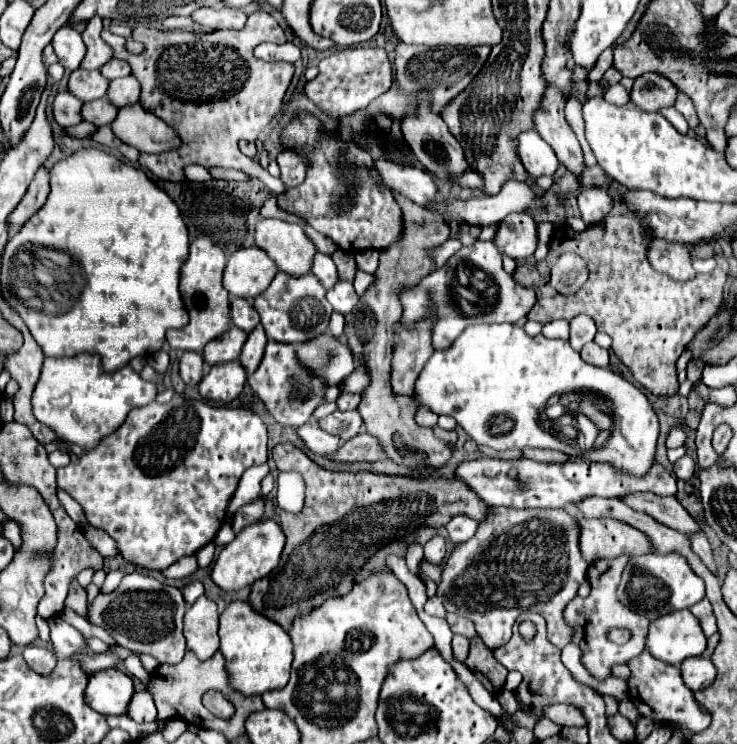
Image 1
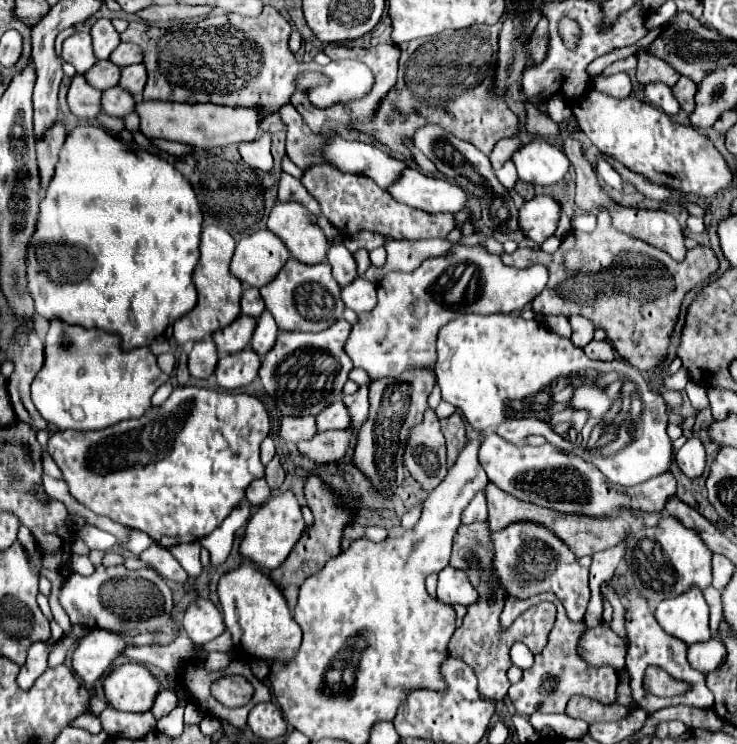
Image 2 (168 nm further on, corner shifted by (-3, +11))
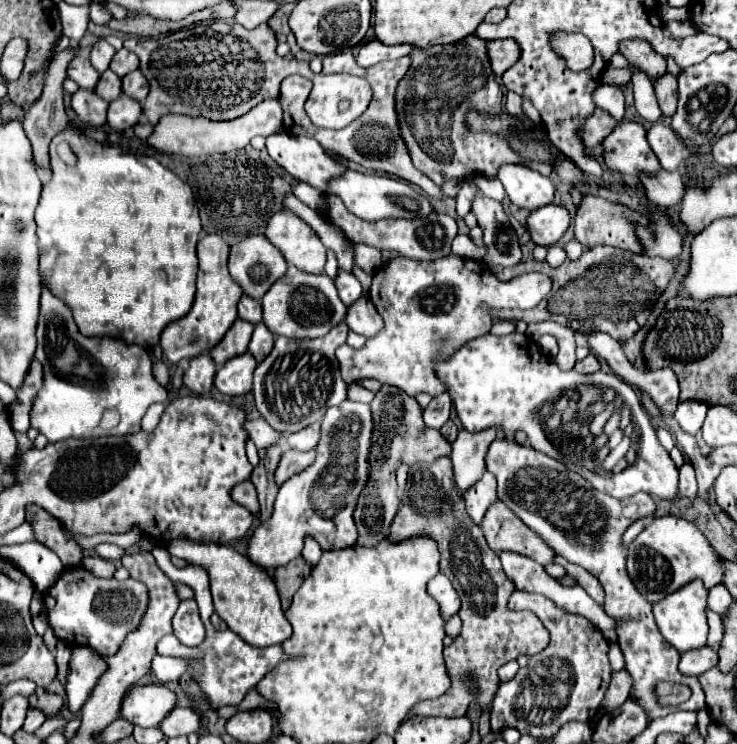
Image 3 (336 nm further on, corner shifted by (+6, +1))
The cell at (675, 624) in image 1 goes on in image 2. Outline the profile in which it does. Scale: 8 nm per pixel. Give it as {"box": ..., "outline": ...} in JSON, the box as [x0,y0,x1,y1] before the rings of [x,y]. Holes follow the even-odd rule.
{"box":[655,589,711,645],"outline":[[[689,589],[679,597],[661,601],[655,609],[655,619],[665,633],[687,645],[711,639],[709,609],[699,589]]]}

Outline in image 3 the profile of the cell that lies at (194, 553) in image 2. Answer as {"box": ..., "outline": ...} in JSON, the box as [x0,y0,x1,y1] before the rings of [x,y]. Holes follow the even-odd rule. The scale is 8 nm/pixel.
{"box":[172,599,206,647],"outline":[[[194,599],[180,603],[180,607],[172,619],[172,627],[178,641],[188,647],[196,647],[204,641],[206,631],[204,631],[204,625],[198,615],[198,607],[196,607]]]}

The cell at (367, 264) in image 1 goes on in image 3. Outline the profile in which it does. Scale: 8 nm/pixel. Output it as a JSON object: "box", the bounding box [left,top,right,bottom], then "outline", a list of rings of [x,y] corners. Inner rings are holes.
{"box":[452,234,487,259],"outline":[[[458,234],[454,243],[452,243],[452,253],[458,257],[470,257],[470,259],[478,259],[484,257],[487,253],[487,247],[474,245],[474,241],[468,235]]]}

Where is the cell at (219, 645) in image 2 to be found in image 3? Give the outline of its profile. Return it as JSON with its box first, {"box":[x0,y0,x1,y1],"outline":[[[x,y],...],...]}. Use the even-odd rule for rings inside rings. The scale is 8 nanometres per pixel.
{"box":[152,655,186,683],"outline":[[[156,655],[152,661],[152,673],[158,677],[162,683],[168,681],[178,681],[186,671],[186,665],[180,659],[170,659],[170,657],[160,657]]]}

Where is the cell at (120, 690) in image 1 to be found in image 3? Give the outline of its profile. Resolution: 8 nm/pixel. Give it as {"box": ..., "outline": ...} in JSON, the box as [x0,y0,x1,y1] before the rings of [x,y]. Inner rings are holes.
{"box":[122,685,176,727],"outline":[[[136,685],[122,703],[122,717],[140,727],[158,727],[176,707],[176,693],[164,685]]]}

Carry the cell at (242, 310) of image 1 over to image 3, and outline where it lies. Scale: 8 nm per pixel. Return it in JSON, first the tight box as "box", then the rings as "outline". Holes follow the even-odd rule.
{"box":[238,295,262,323],"outline":[[[244,295],[238,303],[238,317],[250,321],[250,323],[260,323],[262,321],[262,305],[258,299],[252,299],[248,295]]]}

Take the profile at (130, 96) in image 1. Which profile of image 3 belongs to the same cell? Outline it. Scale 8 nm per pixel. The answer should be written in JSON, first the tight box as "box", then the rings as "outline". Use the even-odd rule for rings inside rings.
{"box":[122,69,150,101],"outline":[[[140,69],[134,71],[134,73],[130,73],[130,75],[126,75],[126,77],[122,77],[122,91],[124,91],[124,95],[134,97],[138,101],[144,101],[146,99],[150,87],[148,87],[148,81],[142,75]]]}

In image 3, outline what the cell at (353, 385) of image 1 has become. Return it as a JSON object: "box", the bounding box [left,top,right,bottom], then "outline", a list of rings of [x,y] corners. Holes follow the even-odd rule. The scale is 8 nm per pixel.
{"box":[336,255,550,397],"outline":[[[456,255],[438,261],[392,259],[374,273],[370,287],[370,299],[384,319],[384,329],[366,341],[360,351],[348,345],[338,347],[336,357],[340,361],[342,379],[346,383],[362,377],[378,379],[412,397],[420,391],[440,395],[448,389],[436,375],[436,365],[448,361],[464,343],[486,335],[492,327],[490,313],[482,311],[480,303],[492,309],[534,309],[550,293],[550,287],[550,277],[544,273],[524,273],[502,283],[484,261]]]}

